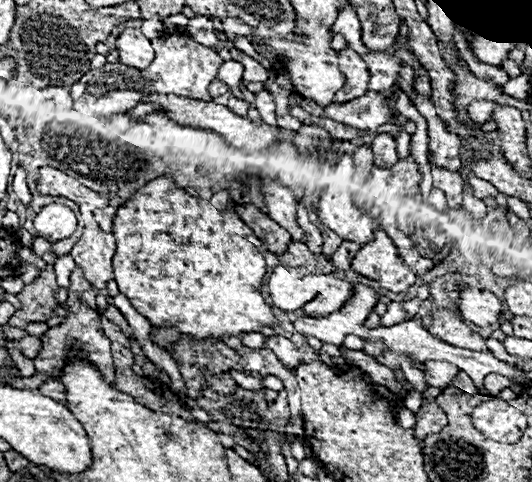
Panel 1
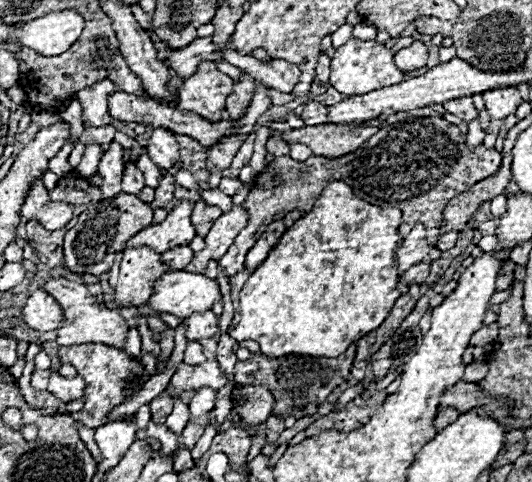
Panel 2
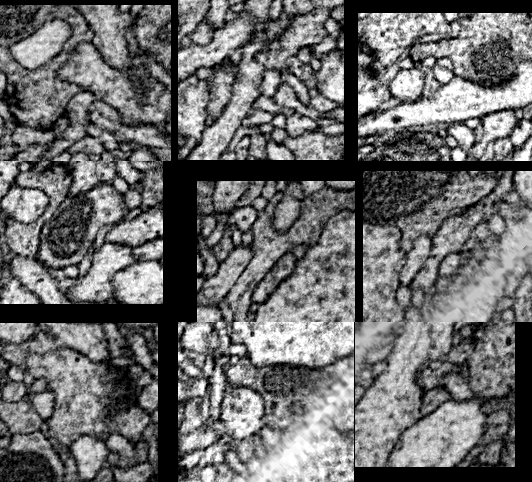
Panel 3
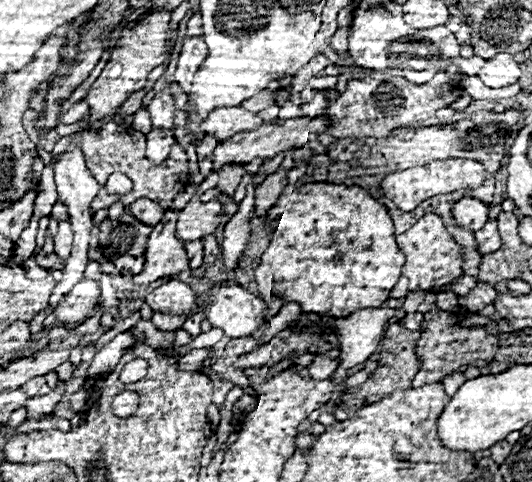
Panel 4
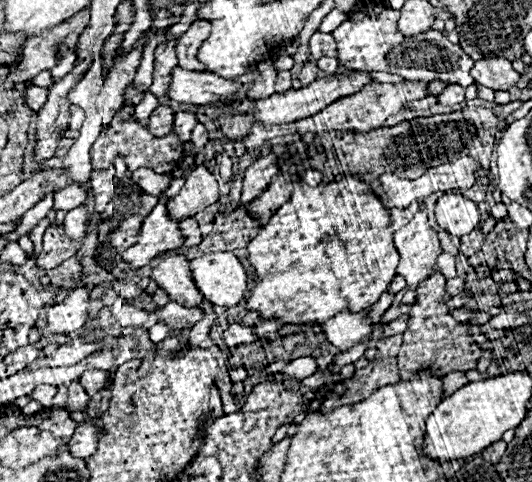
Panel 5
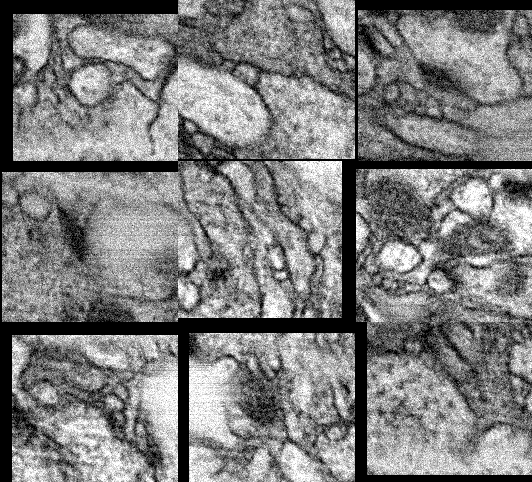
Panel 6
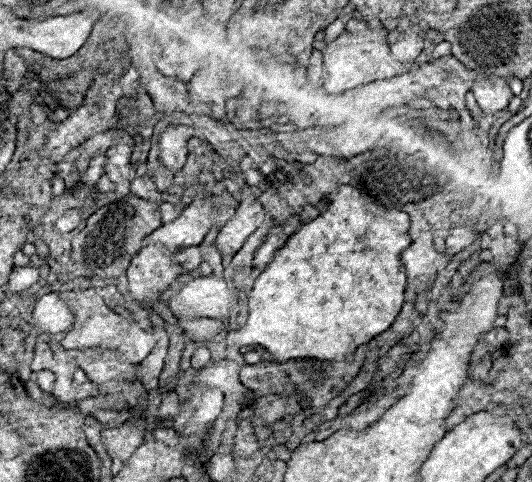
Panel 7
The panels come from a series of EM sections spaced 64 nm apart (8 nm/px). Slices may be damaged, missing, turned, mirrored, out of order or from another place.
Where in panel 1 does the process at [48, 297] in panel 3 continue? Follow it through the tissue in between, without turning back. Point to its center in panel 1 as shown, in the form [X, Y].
[445, 324]

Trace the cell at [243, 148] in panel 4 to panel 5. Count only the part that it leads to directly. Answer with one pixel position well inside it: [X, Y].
[279, 110]

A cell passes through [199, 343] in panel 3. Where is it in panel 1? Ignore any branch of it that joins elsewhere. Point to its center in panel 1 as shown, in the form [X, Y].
[364, 298]

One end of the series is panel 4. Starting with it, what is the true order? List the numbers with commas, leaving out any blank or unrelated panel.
4, 6, 5, 1, 7, 2, 3

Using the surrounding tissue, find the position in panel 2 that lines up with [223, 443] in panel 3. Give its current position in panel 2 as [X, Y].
[231, 435]

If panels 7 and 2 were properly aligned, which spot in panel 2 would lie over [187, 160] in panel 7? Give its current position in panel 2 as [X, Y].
[179, 156]

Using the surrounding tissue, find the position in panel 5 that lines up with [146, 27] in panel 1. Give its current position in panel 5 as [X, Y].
[401, 1]

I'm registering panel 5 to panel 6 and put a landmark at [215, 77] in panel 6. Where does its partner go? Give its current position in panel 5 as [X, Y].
[483, 385]

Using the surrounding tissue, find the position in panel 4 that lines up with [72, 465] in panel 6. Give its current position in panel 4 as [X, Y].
[288, 440]

